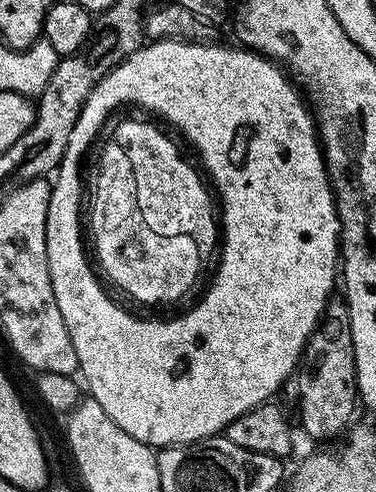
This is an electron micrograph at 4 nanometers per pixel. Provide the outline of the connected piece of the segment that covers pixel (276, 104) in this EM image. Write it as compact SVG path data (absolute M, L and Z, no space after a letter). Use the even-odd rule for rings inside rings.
M174 39L174 40L171 40L171 41L154 41L154 40L150 40L150 41L149 41L149 42L148 42L148 43L145 43L145 44L142 44L142 46L141 46L141 48L139 48L139 49L136 49L136 50L135 50L135 51L134 51L134 53L132 53L132 55L131 55L131 56L129 56L129 57L128 57L128 58L127 58L127 59L125 59L125 60L124 60L124 61L123 61L123 63L119 63L119 64L118 64L118 65L117 65L117 66L116 66L116 67L115 67L115 68L113 68L113 70L111 70L111 71L110 71L110 72L109 72L109 73L108 73L108 75L106 75L106 77L104 77L104 78L103 78L103 79L101 79L101 80L100 80L100 81L99 81L99 83L98 83L98 84L97 84L97 85L96 85L96 86L95 86L95 87L94 87L94 89L93 89L93 90L92 90L92 91L91 91L91 95L87 95L87 103L83 103L83 109L84 109L84 110L83 110L83 111L79 111L79 119L75 119L75 125L76 125L76 127L74 127L74 129L72 129L72 131L71 131L71 139L70 139L70 140L69 140L69 149L68 149L68 151L66 151L66 152L65 152L65 154L64 154L64 155L63 155L63 159L62 159L62 160L61 160L61 164L60 164L60 166L59 166L59 174L60 174L60 173L61 173L61 178L59 178L59 177L57 177L57 176L54 176L54 177L53 177L53 178L52 178L52 181L51 181L51 183L52 183L52 186L53 186L53 203L52 203L52 205L49 205L49 206L48 206L48 207L47 207L47 267L48 267L48 268L49 268L49 274L50 274L50 275L51 275L51 287L52 287L52 288L53 288L53 290L54 290L54 291L55 291L55 299L56 299L56 300L57 300L57 302L58 302L58 303L59 303L59 312L61 312L61 313L62 313L62 315L63 315L63 323L67 323L67 335L71 335L71 343L75 343L75 355L76 355L76 356L77 356L77 368L78 368L78 370L80 370L80 372L81 372L81 373L82 373L82 374L83 374L83 373L84 373L84 372L85 372L85 373L89 373L89 374L87 374L87 375L86 375L86 377L85 377L85 381L84 381L84 380L83 380L83 385L84 385L84 388L85 388L85 389L86 389L86 390L87 390L87 393L88 393L88 396L89 396L89 397L90 397L90 398L92 398L92 400L94 400L94 401L97 401L97 402L98 402L98 403L99 403L99 407L103 407L103 411L107 411L107 415L111 415L111 419L115 419L115 423L119 423L119 427L123 427L123 431L127 431L127 435L131 435L131 436L132 436L132 437L134 437L134 438L135 438L135 439L139 439L139 440L140 440L140 441L142 441L142 442L143 442L143 443L147 443L147 444L148 444L148 445L152 445L152 446L154 446L154 447L168 447L168 446L171 446L171 445L191 445L191 444L193 444L193 442L194 442L194 441L203 441L203 440L205 440L205 438L206 438L206 437L216 437L216 436L218 436L218 434L220 434L220 433L221 433L221 432L222 432L222 431L224 431L224 430L225 430L225 429L226 429L226 428L227 428L227 426L229 426L229 425L230 425L230 424L231 424L231 423L232 423L232 422L233 422L233 421L234 421L234 420L235 420L235 419L239 419L239 415L243 415L243 414L244 414L244 413L246 413L246 412L247 412L247 411L251 411L251 410L252 410L252 409L254 409L254 408L255 408L255 407L259 407L259 406L260 406L260 405L262 405L262 404L263 404L263 403L264 403L264 402L265 402L265 401L268 401L268 400L270 400L270 399L273 399L273 398L276 398L276 397L277 397L277 396L278 396L278 395L277 395L277 394L276 394L276 393L277 393L277 392L279 392L279 391L280 391L280 389L281 389L281 384L283 384L283 383L284 383L284 381L285 381L285 380L287 380L287 379L288 379L288 377L289 377L289 380L290 380L290 378L292 378L292 377L293 377L293 376L294 376L294 373L295 373L295 370L296 370L296 369L297 369L297 368L298 368L298 365L299 365L299 362L300 362L300 360L301 360L301 354L302 354L302 353L304 353L304 351L305 351L305 345L306 345L306 343L308 343L308 341L309 341L309 337L310 337L310 336L311 336L311 335L312 335L312 334L313 334L313 332L314 332L314 331L315 331L315 327L316 327L316 326L317 326L317 324L318 324L318 323L319 323L319 322L321 322L321 317L322 317L322 315L323 315L323 314L325 314L325 309L326 309L326 307L327 307L327 306L329 306L329 302L330 302L330 300L331 300L331 298L332 298L332 297L333 297L333 296L334 296L334 293L333 293L333 284L335 284L335 283L336 283L336 281L337 281L337 284L338 284L338 281L339 281L339 254L340 254L340 251L341 251L341 220L340 220L340 219L338 219L338 218L337 218L337 203L336 203L336 200L335 200L335 198L334 198L334 195L333 195L333 185L332 185L332 184L331 184L331 183L330 183L330 181L329 181L329 172L327 172L327 171L326 171L326 170L325 170L325 155L324 155L324 152L323 152L323 150L322 150L322 147L321 147L321 142L320 142L320 140L319 140L319 138L318 138L318 136L317 136L317 127L316 127L316 124L315 124L315 117L314 117L314 114L313 114L313 113L312 113L312 112L311 112L311 109L310 109L310 106L309 106L309 105L308 105L308 104L307 104L307 101L306 101L306 98L305 98L305 97L304 97L304 96L303 96L303 93L302 93L302 90L301 90L301 89L300 89L300 88L298 88L298 86L297 86L297 85L296 85L296 84L294 84L294 82L293 82L293 81L292 81L292 80L291 80L291 78L290 78L290 76L289 76L289 74L288 74L288 72L286 72L286 70L284 70L284 69L282 69L282 68L281 68L281 66L280 66L280 65L278 65L278 64L277 64L277 62L275 62L275 61L270 61L270 60L269 60L269 58L268 58L268 57L263 57L263 56L261 56L261 54L260 54L260 53L255 53L255 52L253 52L253 50L252 50L252 49L246 49L246 48L244 48L244 47L236 47L236 48L237 48L237 49L224 49L224 47L223 47L223 46L221 46L221 45L217 45L217 44L218 44L218 43L194 43L194 42L192 42L192 41L178 41L178 40L176 40L176 39ZM124 105L138 105L138 107L139 107L139 108L141 108L141 109L146 109L146 111L147 111L147 112L149 112L149 113L158 113L158 115L159 115L159 116L161 116L161 117L162 117L162 119L161 119L161 118L160 118L160 120L161 120L161 121L162 121L162 122L165 122L165 121L170 121L170 123L171 123L171 124L173 124L173 125L174 125L174 127L175 127L175 128L177 128L177 129L178 129L178 131L179 131L179 132L181 132L181 133L182 133L182 135L183 135L183 136L185 136L185 137L186 137L186 139L187 139L187 140L189 140L189 141L190 141L190 143L191 143L191 144L193 144L193 149L194 149L194 151L195 151L195 152L197 152L197 153L198 153L198 155L199 155L199 156L201 156L201 161L202 161L202 162L201 162L201 161L200 161L200 164L201 164L201 165L202 165L202 166L203 166L203 169L204 169L204 165L203 165L203 164L205 164L205 169L206 169L206 170L205 170L205 169L204 169L204 172L205 172L205 173L206 173L206 174L208 174L208 175L207 175L207 177L208 177L208 180L209 180L209 181L210 181L210 182L212 182L212 184L213 184L213 185L214 185L214 186L215 186L215 193L216 193L216 196L217 196L217 197L218 197L218 198L219 198L219 217L220 217L220 220L221 220L221 221L222 221L222 222L223 222L223 248L222 248L222 249L221 249L221 250L220 250L220 253L221 253L221 252L222 252L222 253L221 253L221 266L219 266L219 267L218 267L218 269L217 269L217 278L215 278L215 279L214 279L214 281L213 281L213 286L211 286L211 287L210 287L210 289L209 289L209 290L207 290L207 291L206 291L206 293L205 293L205 298L203 298L203 299L202 299L202 301L201 301L201 302L199 302L199 303L198 303L198 305L197 305L197 306L195 306L195 307L194 307L194 309L193 309L193 310L191 310L191 311L190 311L190 313L185 313L185 314L183 314L183 315L182 315L182 317L177 317L177 318L175 318L175 319L174 319L174 321L144 321L144 319L143 319L143 318L141 318L141 317L132 317L132 315L131 315L131 314L129 314L129 313L128 313L128 311L127 311L127 310L125 310L125 309L120 309L120 307L119 307L119 306L117 306L117 305L116 305L116 303L115 303L115 302L113 302L113 301L112 301L112 299L111 299L111 298L109 298L109 297L108 297L108 295L107 295L107 294L105 294L105 289L104 289L104 287L103 287L103 286L101 286L101 285L100 285L100 283L99 283L99 282L97 282L97 277L98 277L98 274L97 274L97 273L96 273L96 272L95 272L95 269L94 269L94 266L93 266L93 265L92 265L92 264L91 264L91 257L90 257L90 254L89 254L89 253L88 253L88 252L87 252L87 245L86 245L86 242L85 242L85 245L84 245L84 243L83 243L83 242L81 242L81 233L82 233L82 237L83 237L83 181L82 181L82 185L81 185L81 164L83 164L83 163L84 163L84 161L85 161L85 152L87 152L87 151L88 151L88 149L89 149L89 148L91 148L91 147L92 147L92 145L93 145L93 140L95 140L95 139L96 139L96 137L97 137L97 136L99 136L99 137L98 137L98 138L100 138L100 137L101 137L101 136L102 136L102 133L101 133L101 128L103 128L103 127L104 127L104 125L105 125L105 124L107 124L107 125L106 125L106 126L108 126L108 125L109 125L109 124L110 124L110 121L109 121L109 116L111 116L111 115L112 115L112 113L113 113L113 109L121 109L121 108L123 108L123 107L124 107Z

